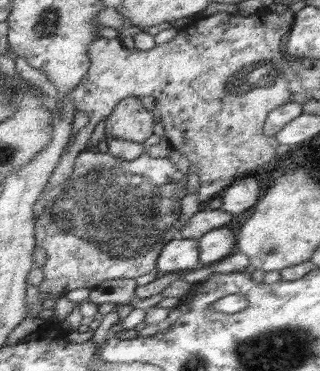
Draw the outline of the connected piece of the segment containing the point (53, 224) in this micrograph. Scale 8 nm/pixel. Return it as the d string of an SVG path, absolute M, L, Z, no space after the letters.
M88 149L77 155L74 171L70 177L67 177L55 188L51 187L45 195L45 211L34 218L34 230L37 235L37 244L39 248L45 252L47 261L41 266L44 274L44 281L38 286L40 292L67 292L67 290L75 290L75 288L90 288L94 289L99 286L104 280L115 280L116 278L137 278L143 274L149 274L153 270L157 270L158 257L162 254L162 249L165 248L169 241L181 239L181 228L184 226L179 222L179 212L181 212L181 200L187 194L187 186L191 186L191 178L185 176L184 165L176 165L171 163L169 158L153 158L144 153L139 158L127 161L126 159L117 158L115 155L103 154L97 149Z

